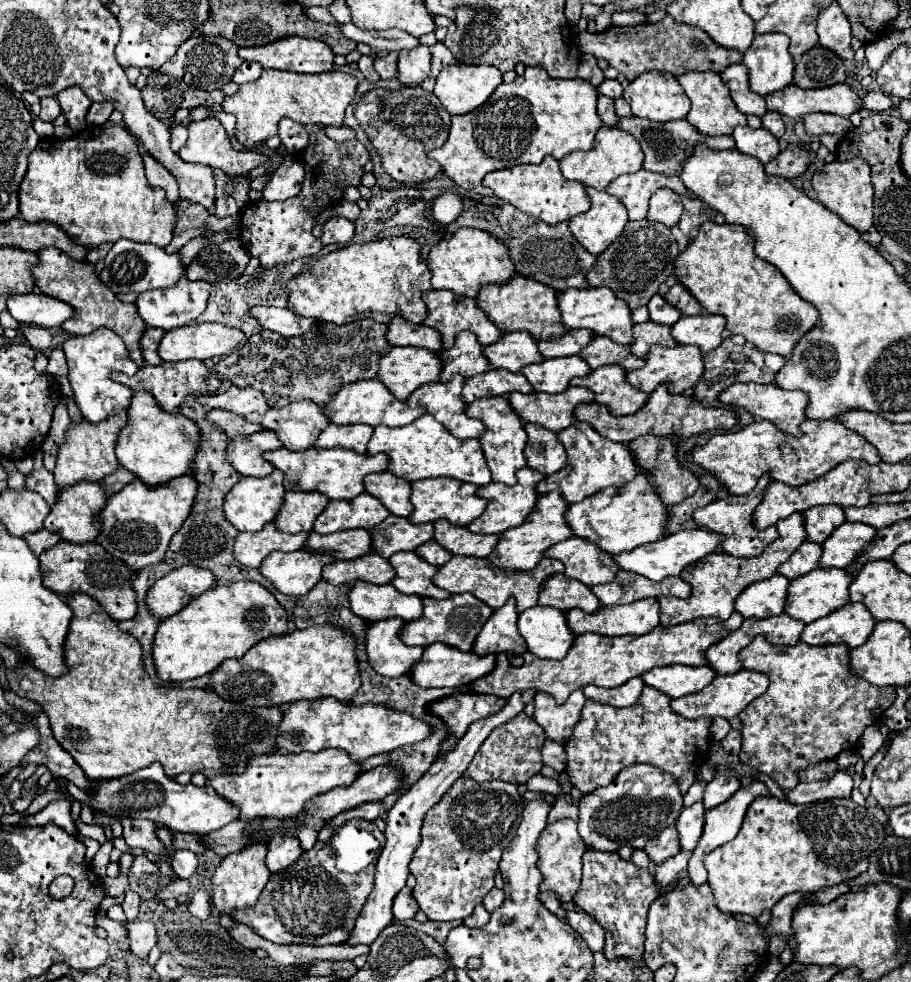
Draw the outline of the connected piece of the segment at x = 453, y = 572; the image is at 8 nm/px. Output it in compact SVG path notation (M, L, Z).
M453 556L443 568L437 570L437 574L431 578L431 582L443 590L447 590L449 594L459 594L459 592L469 592L475 598L479 598L481 602L485 602L489 608L497 610L505 604L507 598L515 598L517 600L517 612L523 612L531 606L537 606L537 594L539 588L543 584L545 576L551 576L555 572L563 572L563 564L559 560L551 560L551 558L543 558L537 568L533 570L525 570L525 572L503 572L499 568L495 568L493 564L489 564L485 558L473 558L473 556Z

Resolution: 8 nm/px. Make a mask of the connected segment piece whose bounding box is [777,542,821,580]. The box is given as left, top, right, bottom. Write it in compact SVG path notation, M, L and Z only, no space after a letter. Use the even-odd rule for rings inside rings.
M803 542L799 550L795 550L791 554L791 558L787 562L783 562L783 566L777 568L777 574L787 576L789 580L799 578L811 570L815 570L819 566L819 556L821 556L821 546L813 544L813 542Z

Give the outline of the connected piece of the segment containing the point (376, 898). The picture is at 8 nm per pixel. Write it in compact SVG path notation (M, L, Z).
M535 690L515 692L515 694L507 700L507 704L505 704L505 708L503 708L501 712L497 712L497 714L493 714L493 716L489 716L489 718L483 718L483 720L471 724L469 730L467 730L467 734L459 740L457 748L451 750L449 754L443 754L439 760L435 760L435 764L431 764L431 768L421 776L421 780L417 780L417 782L397 800L397 804L389 810L387 828L385 828L385 838L387 838L387 842L385 842L385 848L383 848L383 852L381 852L381 856L379 856L379 860L377 860L375 888L373 888L373 892L369 894L369 898L367 898L363 910L359 912L357 922L355 922L355 928L353 928L351 938L349 938L347 944L351 944L351 946L355 946L355 944L367 944L367 946L369 946L369 944L381 934L381 930L383 930L385 926L391 924L391 920L393 920L391 904L393 904L393 898L399 894L399 890L405 886L405 880L407 880L407 876L409 876L409 862L411 862L415 850L417 850L419 844L421 844L421 824L423 824L425 814L443 798L443 794L453 786L453 782L455 782L457 778L461 778L461 774L467 770L469 762L473 760L475 752L479 750L479 746L483 744L483 740L489 736L489 732L491 732L493 728L505 724L507 720L515 718L515 716L525 708L525 704L527 704L529 700L533 700L535 694L537 694Z

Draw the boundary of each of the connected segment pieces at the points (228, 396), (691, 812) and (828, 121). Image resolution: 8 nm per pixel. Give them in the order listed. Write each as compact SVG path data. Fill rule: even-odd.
M231 386L223 394L213 394L213 396L197 396L197 402L205 406L207 410L211 408L221 408L235 412L239 416L245 416L249 412L267 412L269 406L263 400L261 392L255 392L253 388L235 388Z
M695 802L689 808L683 808L679 820L677 820L677 830L681 838L681 850L693 850L695 844L699 842L703 834L703 822L705 822L705 806L703 802Z
M807 114L803 120L805 120L807 134L813 136L821 136L821 134L843 136L851 128L851 120L835 114Z

